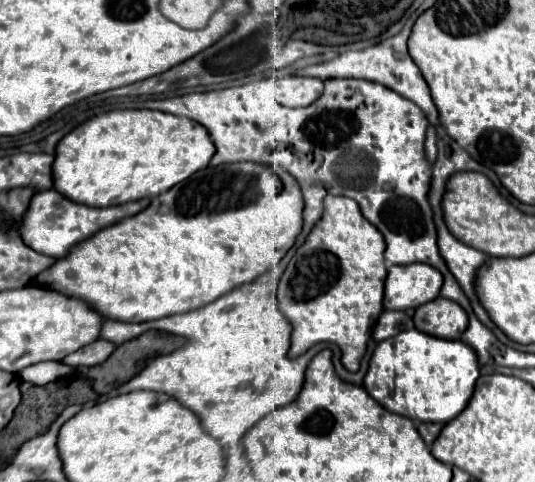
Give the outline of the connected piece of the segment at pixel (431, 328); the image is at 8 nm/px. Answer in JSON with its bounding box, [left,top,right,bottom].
[414,297,468,339]

